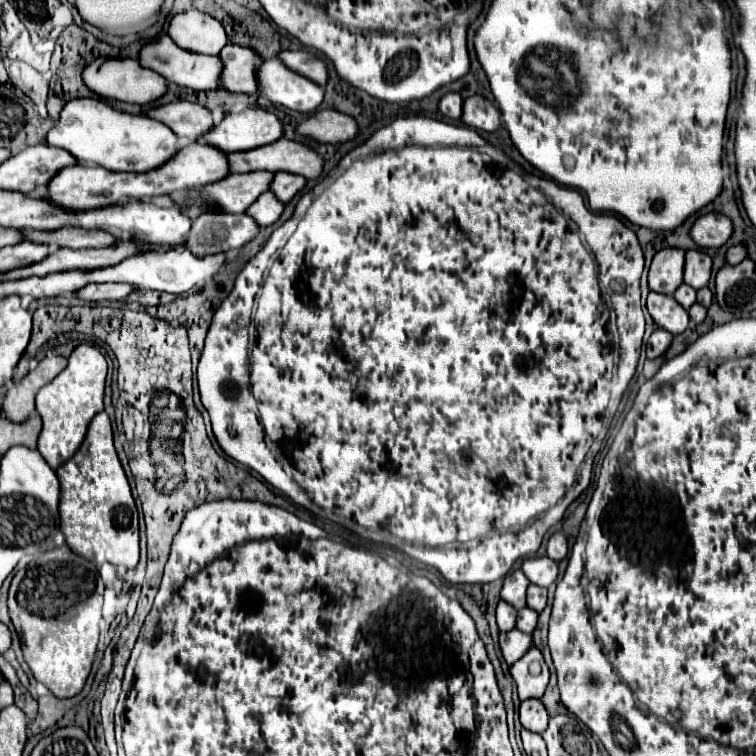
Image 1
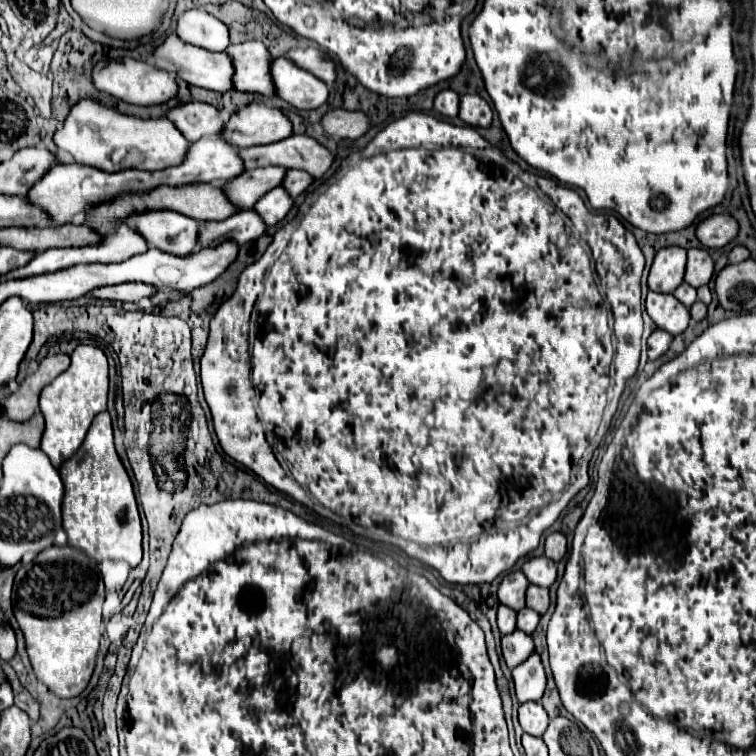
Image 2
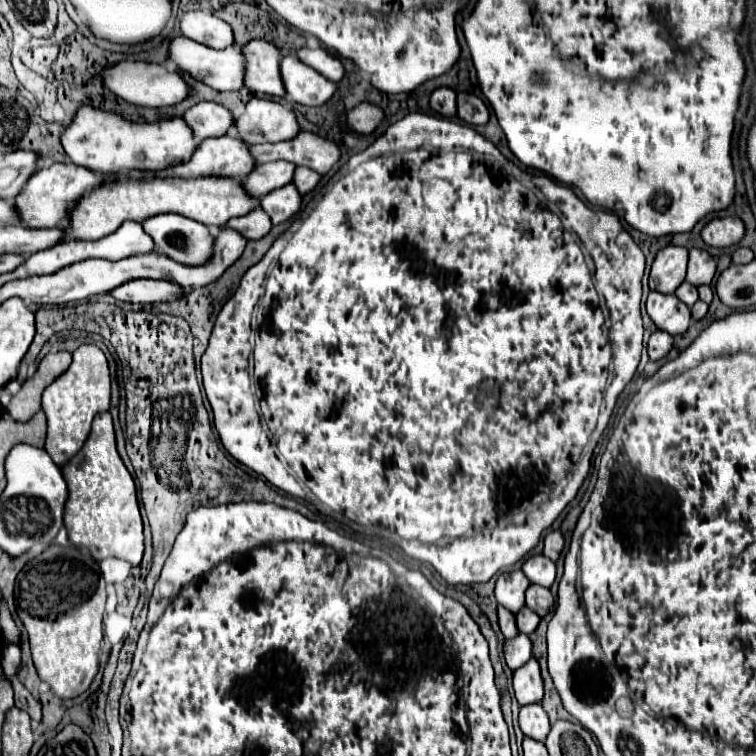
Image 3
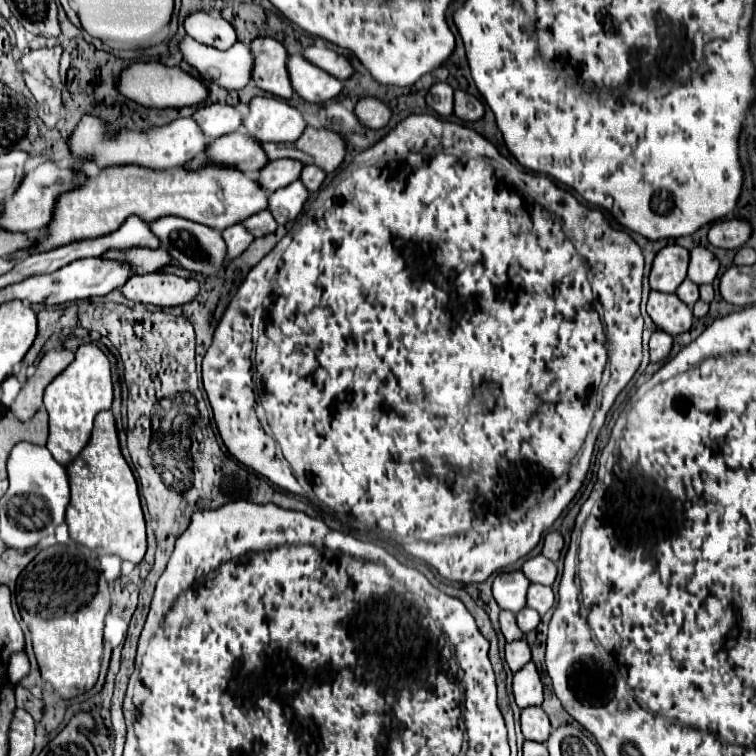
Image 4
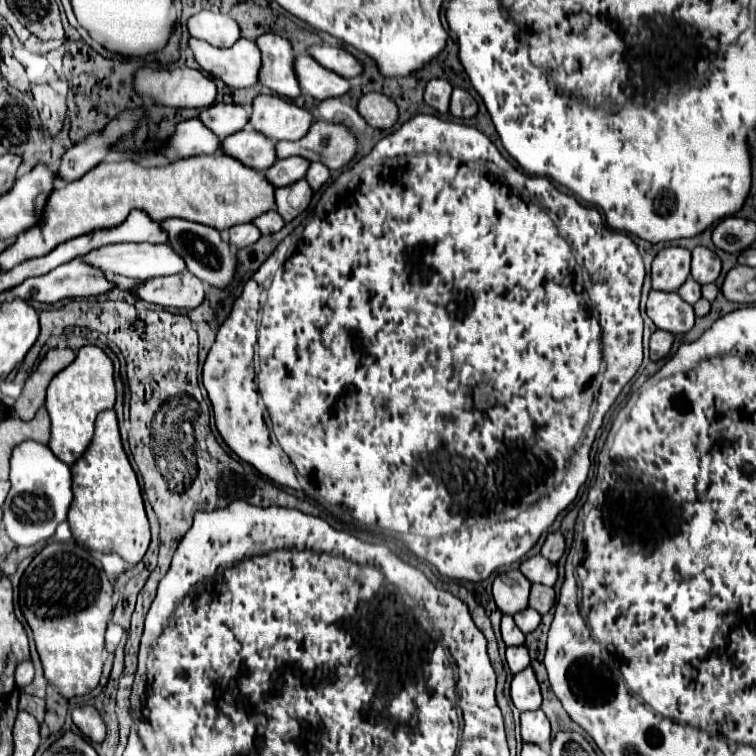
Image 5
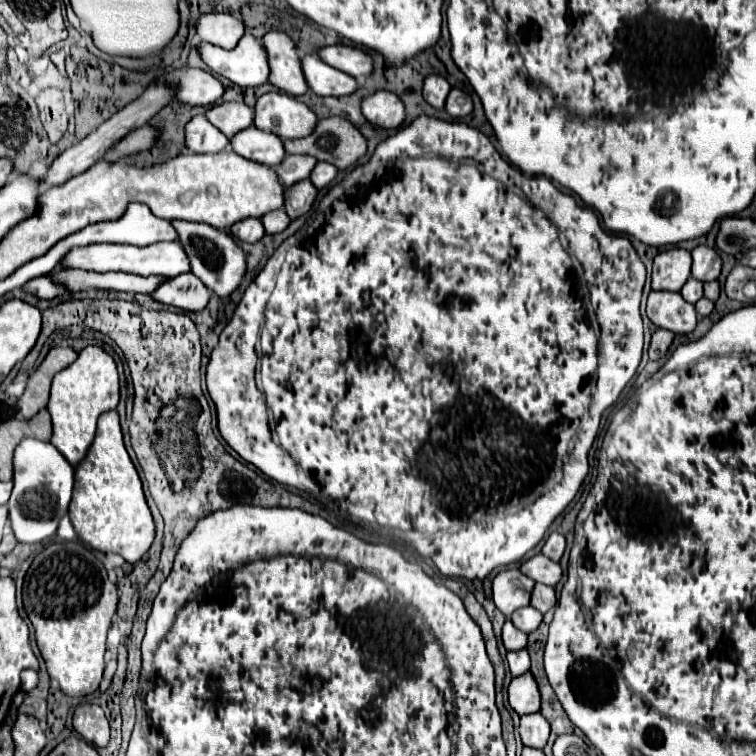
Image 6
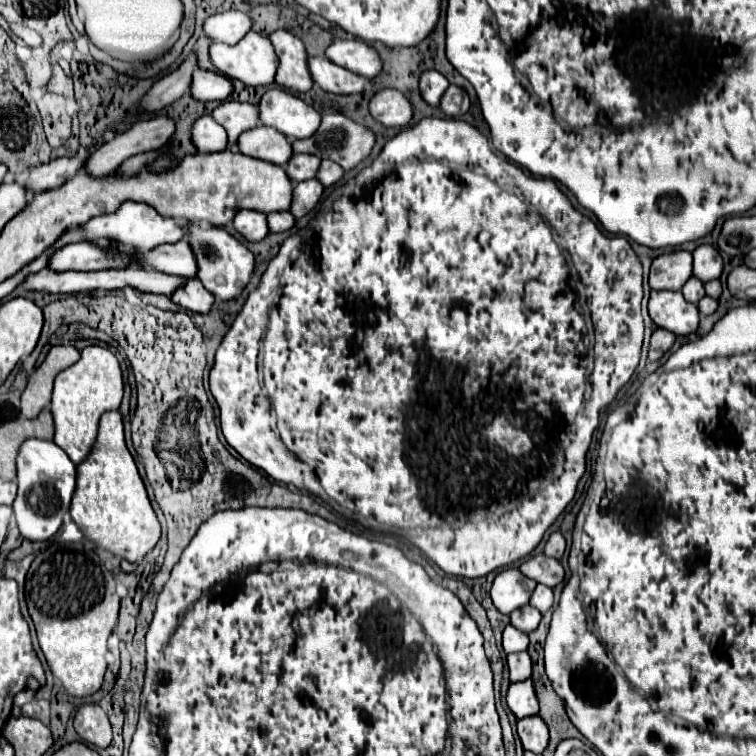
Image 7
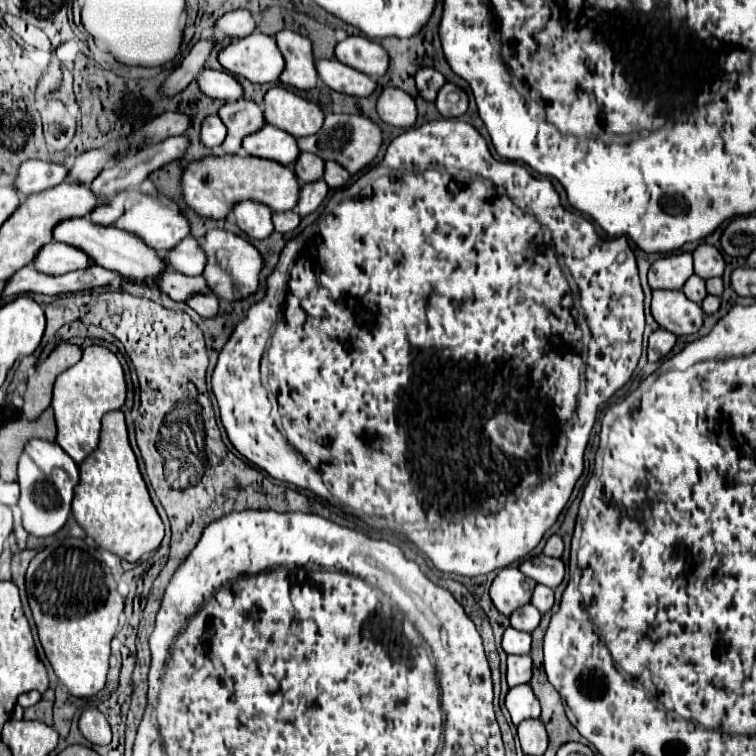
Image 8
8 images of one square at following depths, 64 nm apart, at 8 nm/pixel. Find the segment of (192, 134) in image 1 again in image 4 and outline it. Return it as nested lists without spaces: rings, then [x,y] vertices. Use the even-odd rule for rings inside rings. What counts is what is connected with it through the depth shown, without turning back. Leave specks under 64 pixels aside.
[[[206,104],[200,106],[196,114],[208,114],[208,138],[220,138],[242,126],[242,114],[234,106],[226,104]]]

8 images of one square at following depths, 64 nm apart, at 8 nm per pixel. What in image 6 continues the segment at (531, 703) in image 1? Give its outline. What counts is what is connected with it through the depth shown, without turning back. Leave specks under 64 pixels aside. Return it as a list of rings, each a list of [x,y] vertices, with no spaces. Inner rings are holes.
[[[540,712],[526,714],[526,716],[520,716],[518,732],[520,732],[524,746],[542,750],[548,742],[548,736],[550,736],[550,724],[546,722],[546,718]]]

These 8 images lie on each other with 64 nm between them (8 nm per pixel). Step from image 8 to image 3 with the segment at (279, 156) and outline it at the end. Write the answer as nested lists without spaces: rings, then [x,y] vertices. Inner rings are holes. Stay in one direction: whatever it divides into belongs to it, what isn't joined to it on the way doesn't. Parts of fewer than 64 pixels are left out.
[[[236,136],[206,138],[194,152],[194,156],[178,166],[172,166],[158,176],[178,176],[178,178],[196,178],[196,176],[230,176],[244,180],[256,168],[254,156],[246,142]]]

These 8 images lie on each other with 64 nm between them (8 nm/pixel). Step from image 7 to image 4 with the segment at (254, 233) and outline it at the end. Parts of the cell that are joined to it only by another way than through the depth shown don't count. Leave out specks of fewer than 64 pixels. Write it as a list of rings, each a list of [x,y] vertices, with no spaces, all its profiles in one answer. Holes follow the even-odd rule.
[[[236,224],[236,226],[230,226],[222,232],[224,240],[226,240],[226,246],[228,246],[228,258],[236,258],[240,256],[252,242],[254,242],[254,236],[242,226],[242,224]]]

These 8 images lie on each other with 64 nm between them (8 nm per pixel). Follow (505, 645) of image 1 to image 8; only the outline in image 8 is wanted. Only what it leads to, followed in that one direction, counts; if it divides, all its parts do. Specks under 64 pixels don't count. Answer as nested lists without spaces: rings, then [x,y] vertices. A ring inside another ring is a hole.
[[[508,656],[506,678],[508,678],[510,688],[518,684],[528,684],[532,678],[532,658],[530,656]]]

